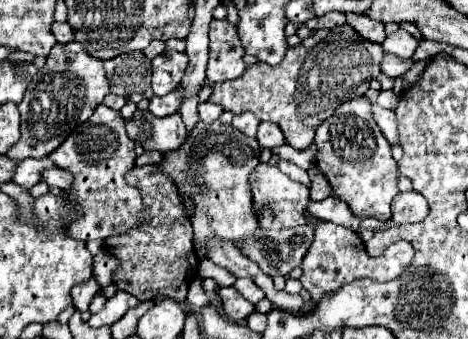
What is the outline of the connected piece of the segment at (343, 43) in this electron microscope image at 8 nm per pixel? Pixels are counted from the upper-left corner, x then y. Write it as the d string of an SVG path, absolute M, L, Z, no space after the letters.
M347 22L341 26L335 26L335 28L319 28L319 30L313 30L313 34L309 38L301 40L297 46L291 46L289 52L285 54L285 58L281 60L281 64L269 66L269 64L257 62L257 64L247 66L247 70L243 72L241 78L215 84L213 94L209 96L209 102L219 104L223 110L229 110L233 114L251 112L259 120L275 122L281 128L281 132L285 134L285 140L289 146L293 146L297 150L305 150L311 146L315 128L319 126L319 122L329 118L337 110L337 106L341 106L343 102L363 96L369 90L369 82L373 78L377 78L381 72L383 54L385 52L381 48L381 44L361 38Z

